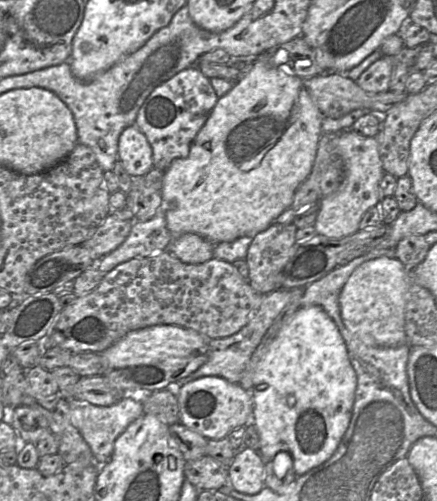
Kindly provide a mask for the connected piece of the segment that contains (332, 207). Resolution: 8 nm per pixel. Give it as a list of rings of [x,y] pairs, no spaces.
[[[350,129],[339,133],[339,150],[344,161],[345,175],[339,188],[322,198],[317,220],[317,234],[340,239],[359,231],[364,213],[381,201],[380,181],[385,174],[375,137],[366,137]]]

